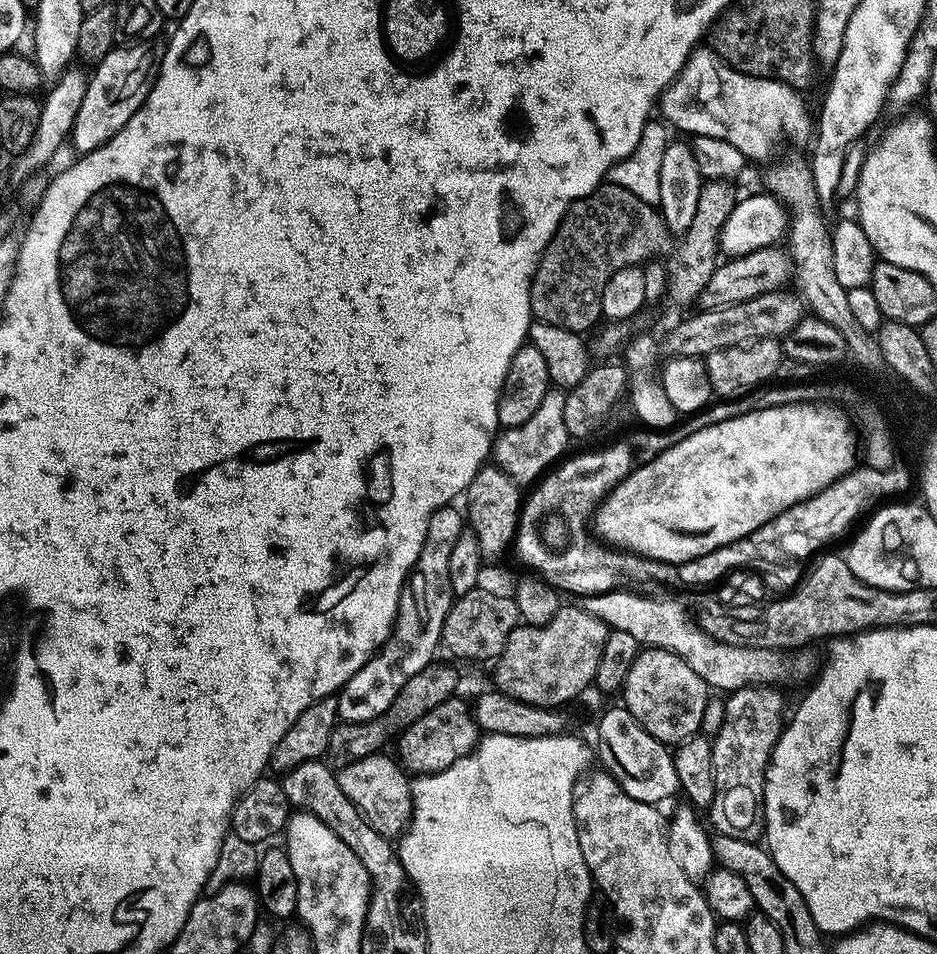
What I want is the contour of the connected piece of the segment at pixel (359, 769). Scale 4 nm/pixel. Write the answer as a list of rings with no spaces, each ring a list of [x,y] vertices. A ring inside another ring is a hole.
[[[385,754],[367,756],[347,764],[336,772],[338,786],[342,786],[342,794],[354,802],[354,806],[366,818],[378,834],[396,838],[407,829],[412,821],[412,780],[409,773],[395,759]]]

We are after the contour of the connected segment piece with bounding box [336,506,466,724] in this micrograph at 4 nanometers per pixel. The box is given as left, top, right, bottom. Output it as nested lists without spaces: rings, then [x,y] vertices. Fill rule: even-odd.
[[[456,506],[440,508],[430,518],[426,526],[426,542],[422,542],[422,550],[400,594],[396,623],[388,641],[372,653],[362,670],[353,674],[336,696],[336,714],[343,723],[365,724],[368,720],[378,719],[392,705],[394,698],[398,698],[402,686],[437,659],[436,647],[441,647],[442,626],[454,599],[450,586],[450,554],[465,526],[465,513],[461,509],[459,512]]]

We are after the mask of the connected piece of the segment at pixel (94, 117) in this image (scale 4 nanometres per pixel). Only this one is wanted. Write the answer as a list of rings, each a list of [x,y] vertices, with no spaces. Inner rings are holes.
[[[144,42],[129,44],[132,44],[129,48],[113,47],[95,65],[96,73],[91,73],[86,98],[82,98],[70,137],[70,144],[77,148],[77,153],[92,152],[114,138],[114,134],[118,134],[118,130],[130,122],[150,94],[152,81],[156,79],[158,71],[157,53],[152,53]]]

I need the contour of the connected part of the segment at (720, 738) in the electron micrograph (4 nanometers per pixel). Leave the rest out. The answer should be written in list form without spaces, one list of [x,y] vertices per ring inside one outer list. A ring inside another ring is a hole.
[[[750,684],[725,699],[724,717],[712,740],[714,798],[710,815],[721,836],[755,841],[764,836],[764,775],[786,723],[784,696],[778,689],[770,684]]]

